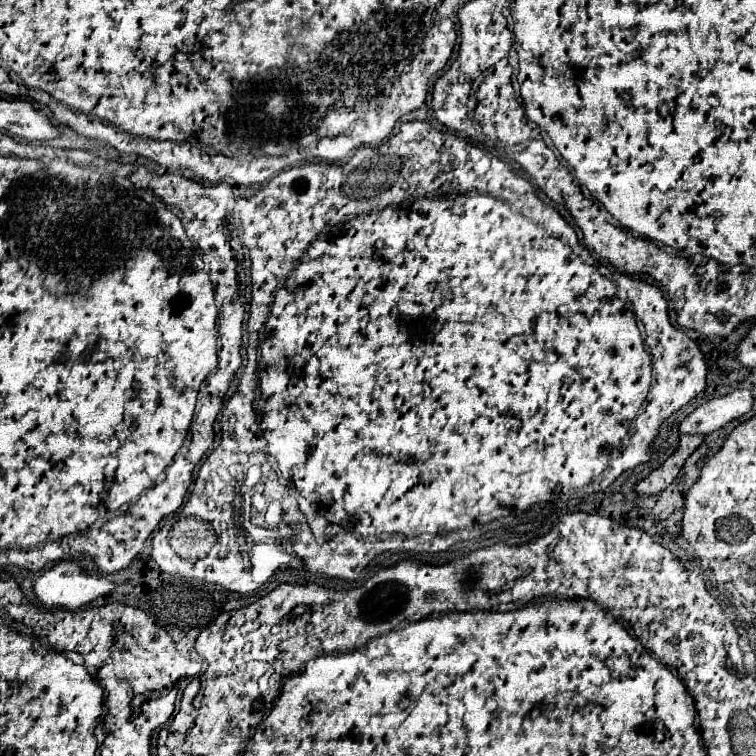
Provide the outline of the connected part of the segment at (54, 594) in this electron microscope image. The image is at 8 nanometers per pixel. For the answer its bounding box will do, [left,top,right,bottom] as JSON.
[34,562,112,610]

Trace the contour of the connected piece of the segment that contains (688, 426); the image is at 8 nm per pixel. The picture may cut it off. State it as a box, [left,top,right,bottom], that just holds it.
[678,390,752,434]

